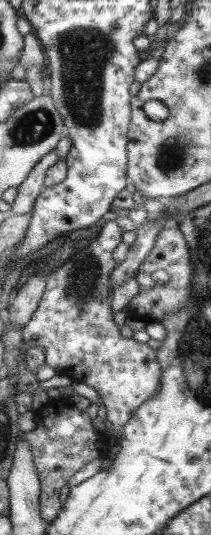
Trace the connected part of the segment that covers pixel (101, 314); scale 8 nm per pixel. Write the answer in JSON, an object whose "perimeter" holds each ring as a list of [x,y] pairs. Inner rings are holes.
{"perimeter":[[[108,221],[87,248],[74,254],[46,281],[45,293],[30,320],[22,326],[23,342],[44,349],[45,364],[72,380],[92,386],[107,410],[107,420],[122,428],[142,403],[156,395],[163,378],[159,353],[147,343],[122,338],[112,320],[111,273],[117,266],[114,249],[122,242],[122,229]]]}

